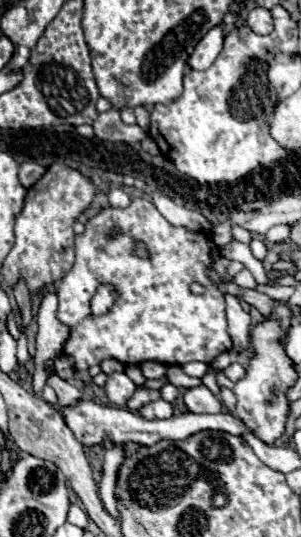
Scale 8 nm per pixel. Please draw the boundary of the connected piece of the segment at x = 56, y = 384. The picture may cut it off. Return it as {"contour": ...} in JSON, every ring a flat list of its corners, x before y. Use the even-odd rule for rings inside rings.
{"contour":[[46,360,46,370,50,370,48,384,50,384,50,386,56,390,56,394,58,394,58,406,70,406,70,404,74,404,74,402,78,402,78,400,82,398,82,392,80,392,76,386,68,384,66,380,62,380,62,378,56,374,56,370,54,370,54,360]]}

